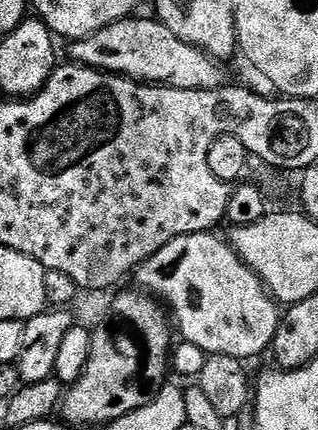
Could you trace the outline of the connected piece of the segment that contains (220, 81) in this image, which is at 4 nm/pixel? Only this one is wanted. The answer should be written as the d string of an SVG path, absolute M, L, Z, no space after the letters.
M155 18L119 20L84 40L71 41L71 59L88 68L99 68L101 72L115 72L118 76L127 76L130 80L139 80L146 84L158 84L182 90L199 88L218 88L225 83L225 65L207 56L202 50L182 42L166 26Z

